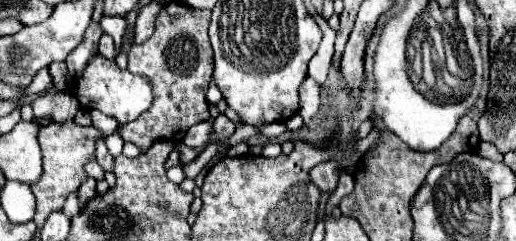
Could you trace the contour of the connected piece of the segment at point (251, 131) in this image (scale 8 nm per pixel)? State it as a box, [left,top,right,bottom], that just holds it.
[228,124,260,147]

